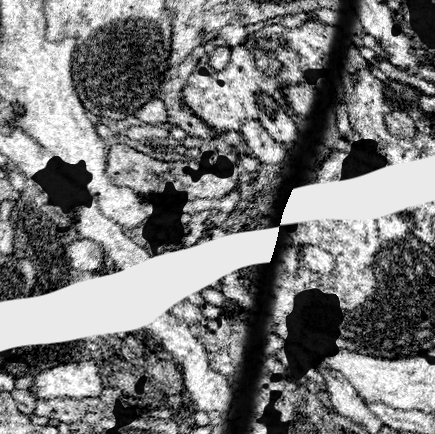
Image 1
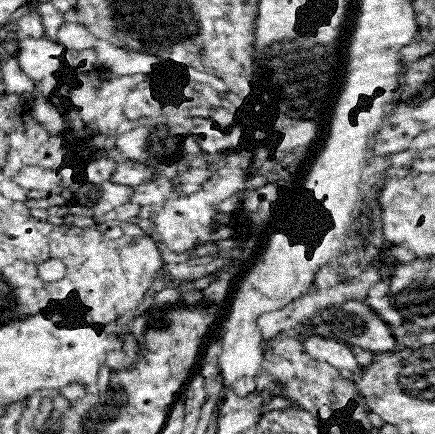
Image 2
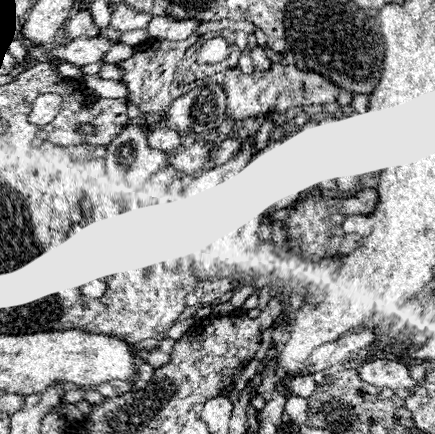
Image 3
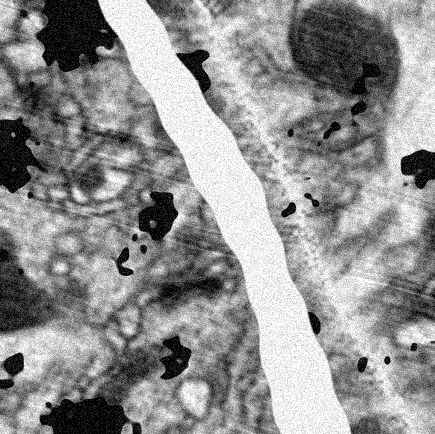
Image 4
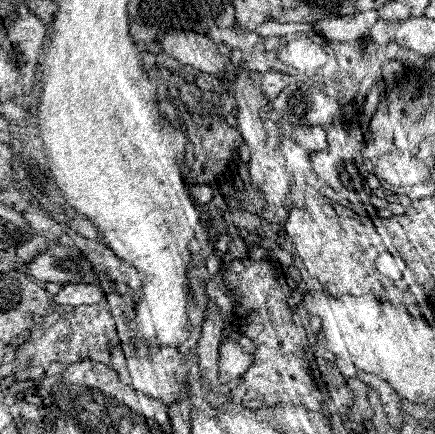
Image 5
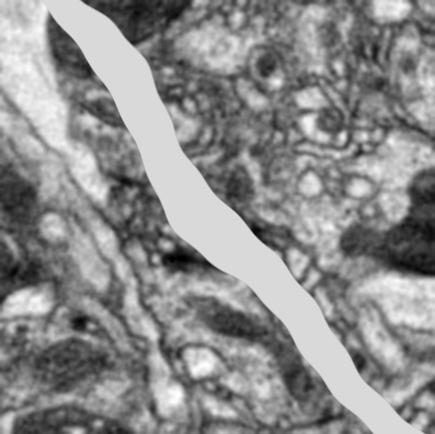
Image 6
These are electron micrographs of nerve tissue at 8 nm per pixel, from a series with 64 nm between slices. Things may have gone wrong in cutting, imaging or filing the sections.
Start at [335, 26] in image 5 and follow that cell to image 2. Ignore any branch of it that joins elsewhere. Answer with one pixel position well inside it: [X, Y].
[111, 57]

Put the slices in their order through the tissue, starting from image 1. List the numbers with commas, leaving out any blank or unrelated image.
1, 6, 4, 3, 2, 5

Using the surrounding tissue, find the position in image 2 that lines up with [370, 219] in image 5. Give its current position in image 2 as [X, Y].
[70, 228]

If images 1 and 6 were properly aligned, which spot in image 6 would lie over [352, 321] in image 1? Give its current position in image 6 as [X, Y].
[387, 241]

